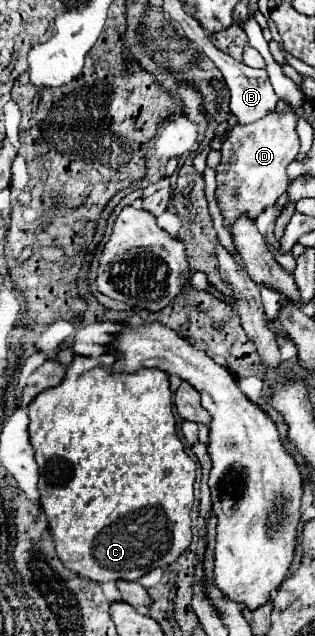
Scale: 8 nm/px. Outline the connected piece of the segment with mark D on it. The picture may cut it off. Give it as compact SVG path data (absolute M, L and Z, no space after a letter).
M283 98L277 102L277 108L265 118L253 124L237 124L221 148L221 164L217 166L217 200L225 218L225 228L241 214L257 218L267 206L273 206L275 200L287 190L287 164L295 160L299 152L297 138L297 112Z

